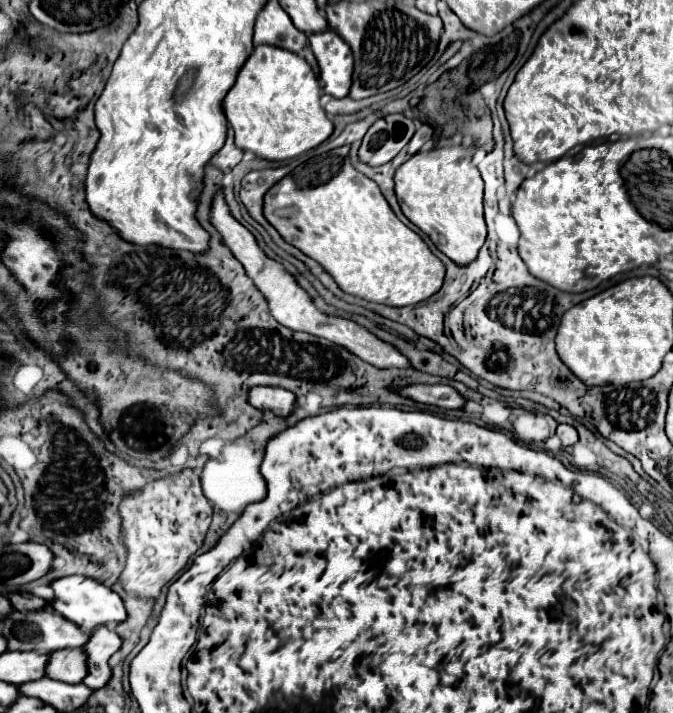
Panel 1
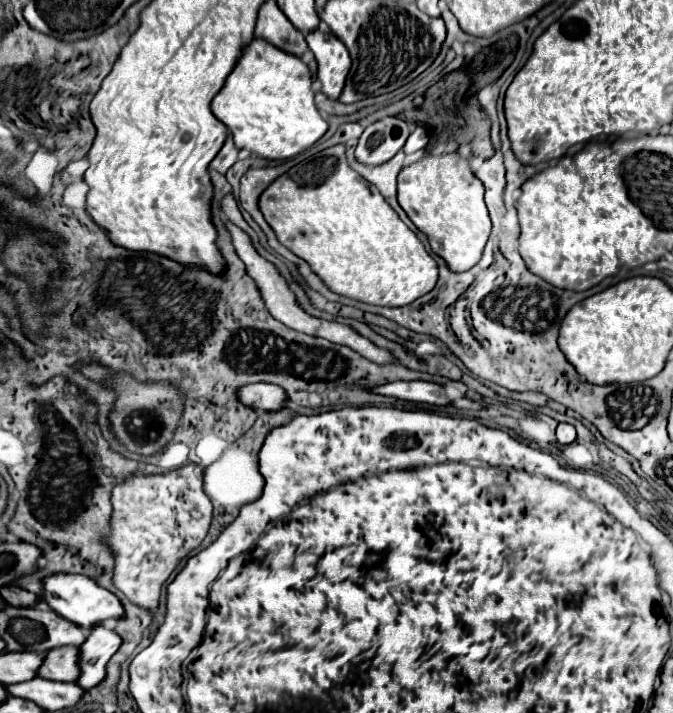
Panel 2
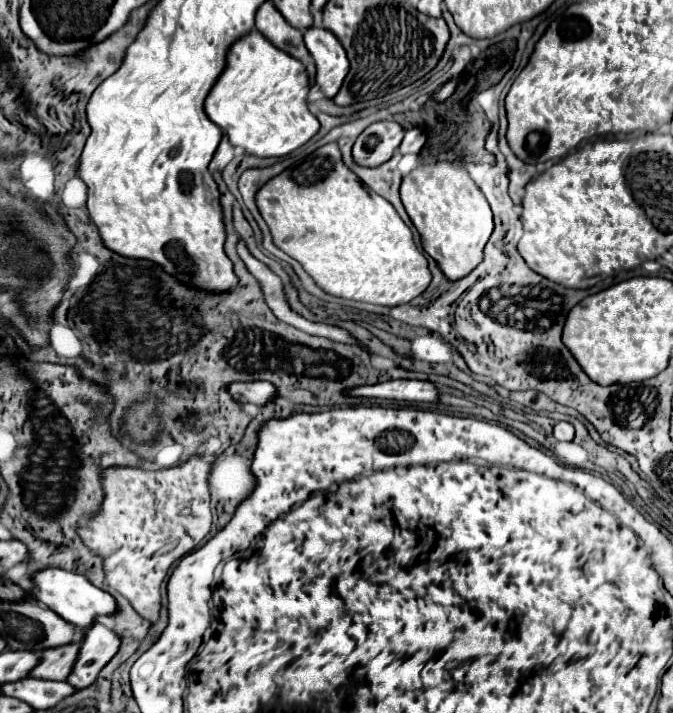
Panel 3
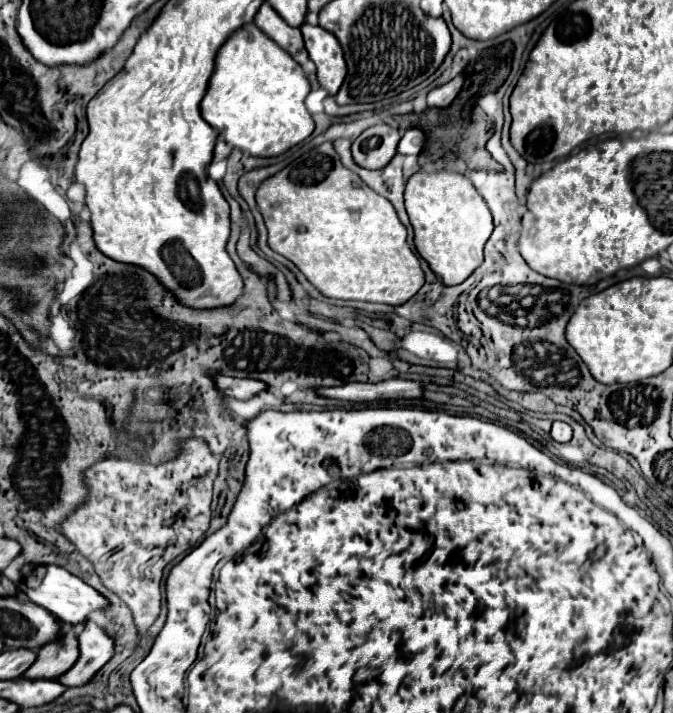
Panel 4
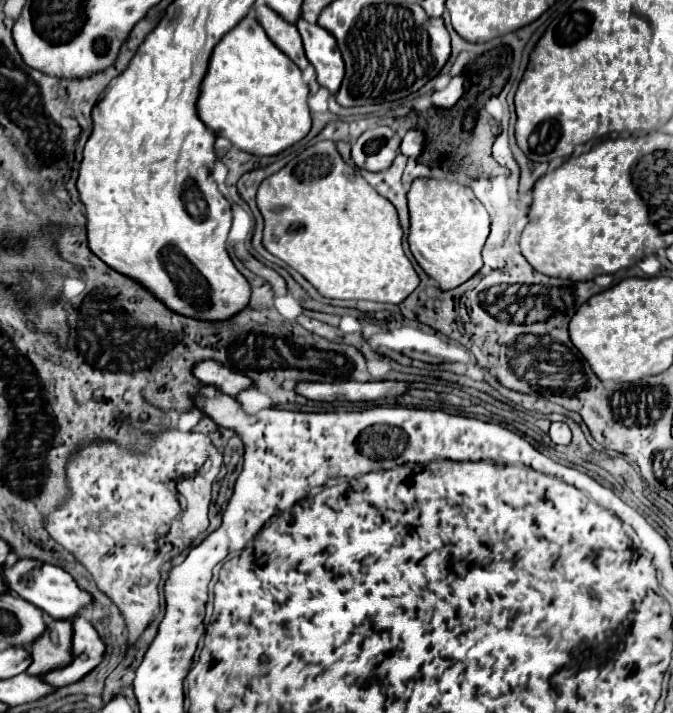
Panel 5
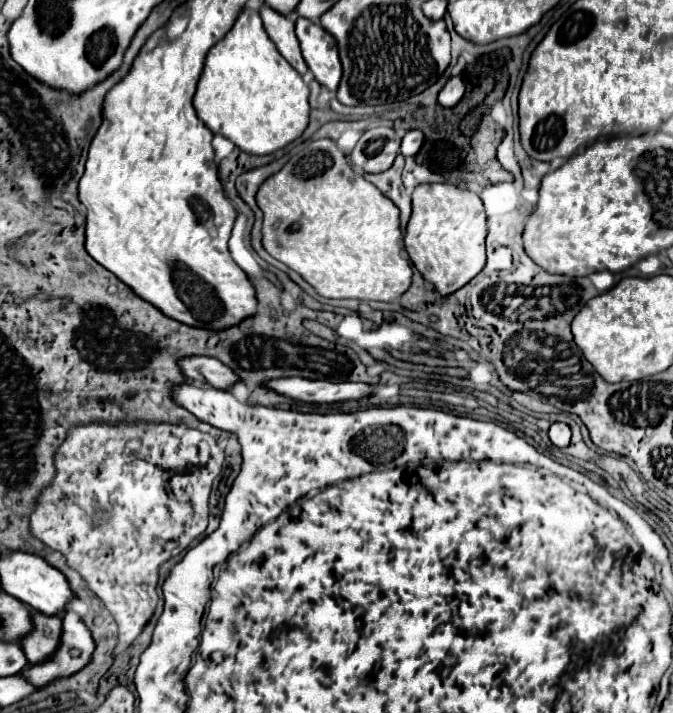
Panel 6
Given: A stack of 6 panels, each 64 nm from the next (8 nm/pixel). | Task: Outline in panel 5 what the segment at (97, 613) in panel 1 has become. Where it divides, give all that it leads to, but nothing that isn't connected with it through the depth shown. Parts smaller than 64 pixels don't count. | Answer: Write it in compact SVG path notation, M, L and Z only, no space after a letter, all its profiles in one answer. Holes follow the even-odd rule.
M18 560L18 564L14 568L4 568L4 578L8 580L10 590L14 590L24 600L40 606L46 614L50 614L56 620L74 620L80 614L80 610L84 610L86 606L90 606L94 602L94 596L90 592L82 590L76 584L76 580L60 566L40 564L36 560ZM34 568L38 568L38 570L34 570ZM26 574L34 574L34 576L28 582L22 582L22 578Z

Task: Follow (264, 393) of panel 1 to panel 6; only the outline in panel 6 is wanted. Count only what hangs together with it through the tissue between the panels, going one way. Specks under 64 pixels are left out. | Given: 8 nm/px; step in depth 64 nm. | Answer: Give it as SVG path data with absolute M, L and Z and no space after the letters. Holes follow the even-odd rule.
M190 356L180 360L182 372L196 380L196 382L206 382L218 390L230 390L240 378L220 360L208 358L208 356Z

